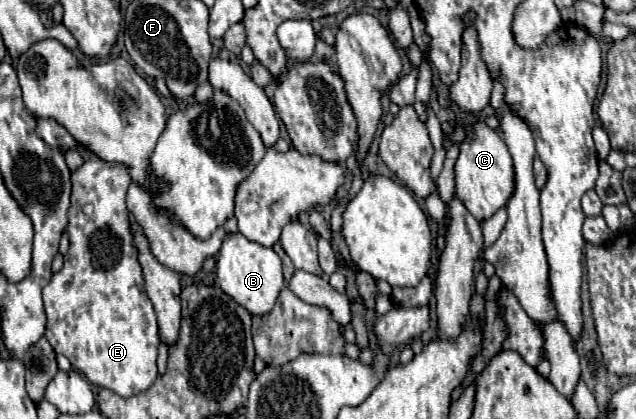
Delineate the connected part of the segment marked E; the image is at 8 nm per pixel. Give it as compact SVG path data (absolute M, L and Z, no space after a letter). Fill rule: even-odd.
M92 155L90 159L86 159L76 171L72 171L72 197L70 197L70 209L68 209L68 237L70 237L70 247L68 247L68 253L64 255L64 267L60 273L54 273L50 283L44 287L44 311L46 311L46 339L48 343L52 345L52 349L56 353L62 353L70 359L72 363L72 369L82 373L90 383L98 385L98 387L106 387L114 393L118 393L120 397L132 397L136 393L142 393L146 391L158 371L156 371L156 355L158 355L158 343L160 343L160 337L158 337L158 325L156 325L156 317L154 317L154 307L152 307L152 301L148 299L146 291L144 291L144 277L142 277L142 271L140 271L140 263L136 259L136 247L132 247L132 233L128 231L128 219L130 219L130 213L126 209L126 191L128 191L128 185L132 183L132 177L130 177L130 171L126 165L122 163L108 163L108 161L102 161L100 157ZM86 203L92 203L94 205L94 217L92 219L86 219L86 215L82 213L82 207Z

